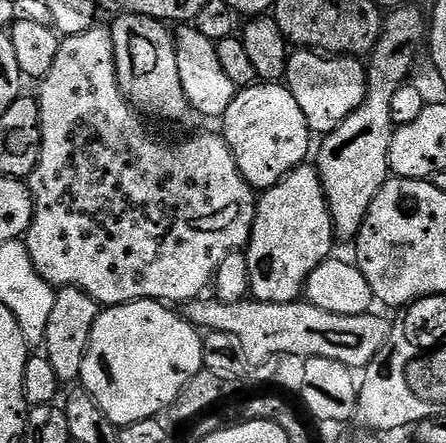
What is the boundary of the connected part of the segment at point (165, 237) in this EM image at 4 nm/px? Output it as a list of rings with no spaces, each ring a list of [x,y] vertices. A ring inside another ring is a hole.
[[[94,26],[83,30],[83,34],[66,36],[59,46],[55,66],[39,82],[41,92],[36,93],[37,105],[41,111],[41,153],[33,173],[27,177],[29,192],[33,195],[33,221],[23,239],[35,262],[35,270],[54,289],[78,288],[91,297],[98,306],[130,304],[133,300],[159,300],[173,306],[181,306],[202,295],[204,288],[213,283],[219,270],[219,262],[227,254],[242,251],[249,243],[249,235],[257,213],[258,193],[239,174],[239,166],[227,146],[224,135],[213,132],[197,132],[182,140],[157,140],[157,136],[145,125],[146,117],[137,111],[124,96],[116,77],[115,50],[112,34],[108,27]]]

